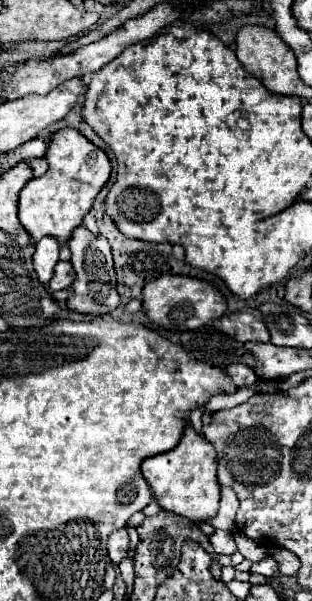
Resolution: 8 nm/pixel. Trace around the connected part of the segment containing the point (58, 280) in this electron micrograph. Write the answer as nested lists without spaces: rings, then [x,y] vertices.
[[[58,262],[56,264],[56,270],[54,270],[54,276],[52,280],[48,282],[50,290],[56,292],[56,290],[64,290],[72,284],[74,280],[74,270],[72,270],[72,264],[70,262]]]

